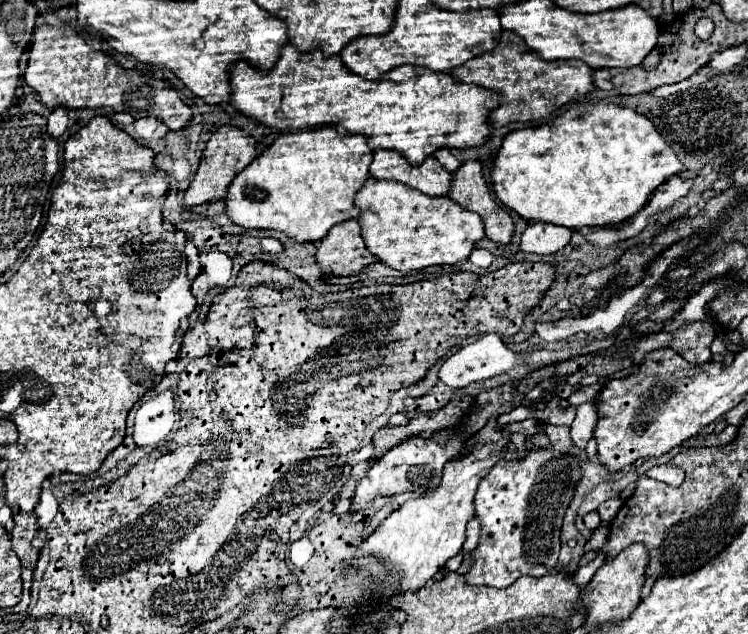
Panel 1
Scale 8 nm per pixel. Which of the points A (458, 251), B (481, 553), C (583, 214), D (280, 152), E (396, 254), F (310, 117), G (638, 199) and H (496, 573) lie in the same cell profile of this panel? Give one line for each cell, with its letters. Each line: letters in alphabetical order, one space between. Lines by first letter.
A E
B H
C G
D
F

